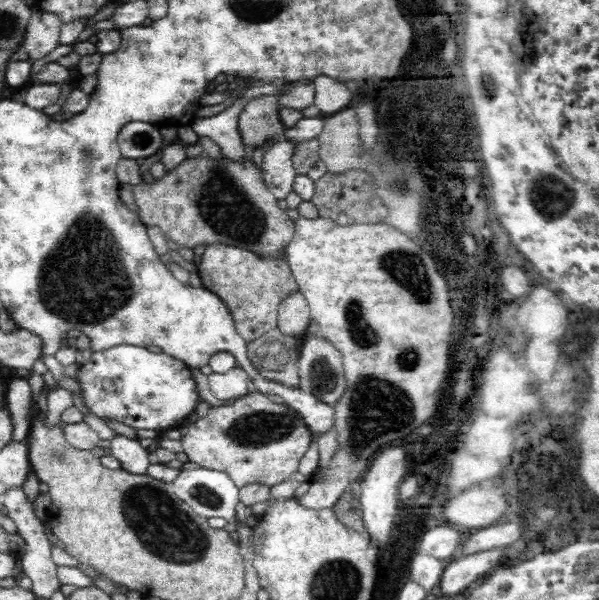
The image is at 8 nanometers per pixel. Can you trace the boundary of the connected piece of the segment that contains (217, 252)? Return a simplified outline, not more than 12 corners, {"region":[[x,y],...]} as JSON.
{"region":[[220,243],[197,265],[247,344],[299,289],[284,256]]}

